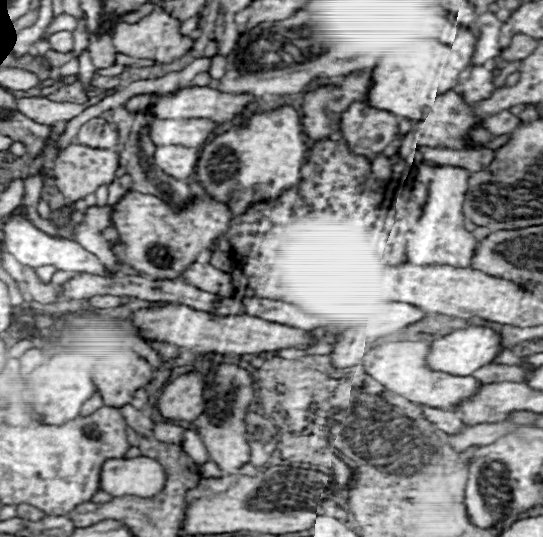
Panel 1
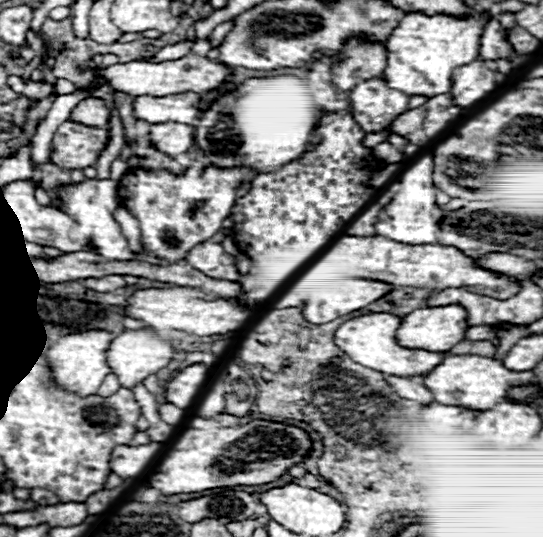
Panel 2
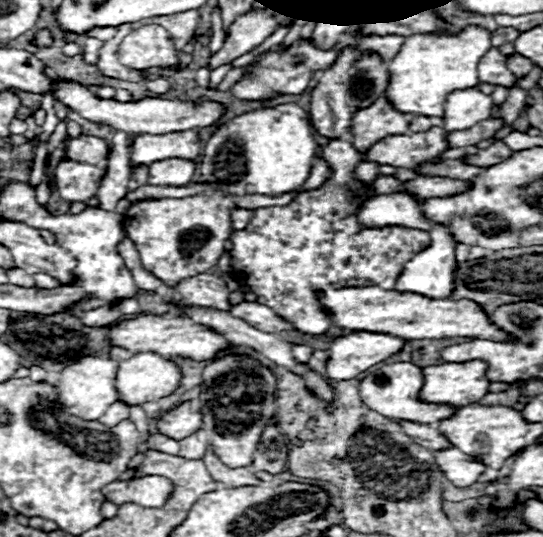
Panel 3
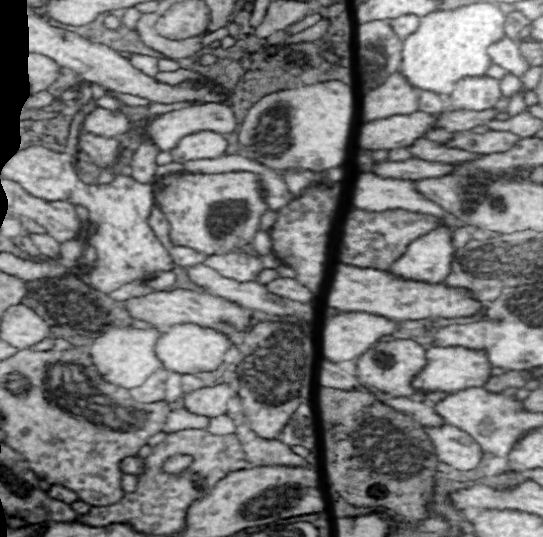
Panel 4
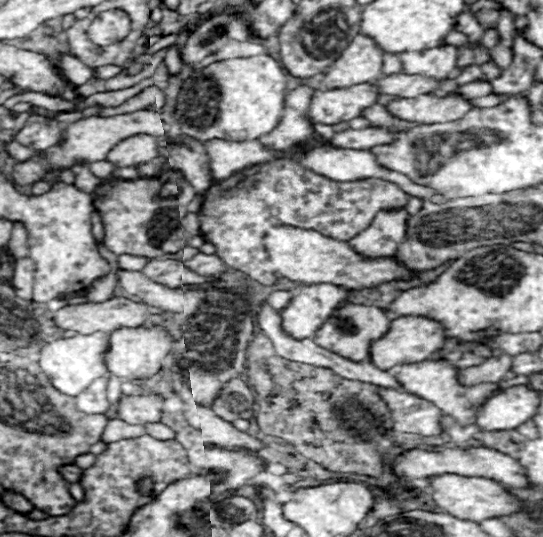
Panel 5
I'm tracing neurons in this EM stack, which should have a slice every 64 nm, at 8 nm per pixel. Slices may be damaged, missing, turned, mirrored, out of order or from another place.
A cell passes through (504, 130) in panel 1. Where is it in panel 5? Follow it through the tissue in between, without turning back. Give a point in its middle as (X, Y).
(425, 110)

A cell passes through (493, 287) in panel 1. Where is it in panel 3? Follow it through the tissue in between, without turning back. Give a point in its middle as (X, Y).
(403, 314)

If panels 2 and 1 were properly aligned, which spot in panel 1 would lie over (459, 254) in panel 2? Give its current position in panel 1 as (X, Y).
(483, 280)

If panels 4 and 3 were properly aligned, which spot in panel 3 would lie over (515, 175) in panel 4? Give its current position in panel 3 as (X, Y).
(504, 192)

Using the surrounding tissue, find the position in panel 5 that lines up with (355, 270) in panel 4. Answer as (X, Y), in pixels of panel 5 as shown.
(326, 241)

